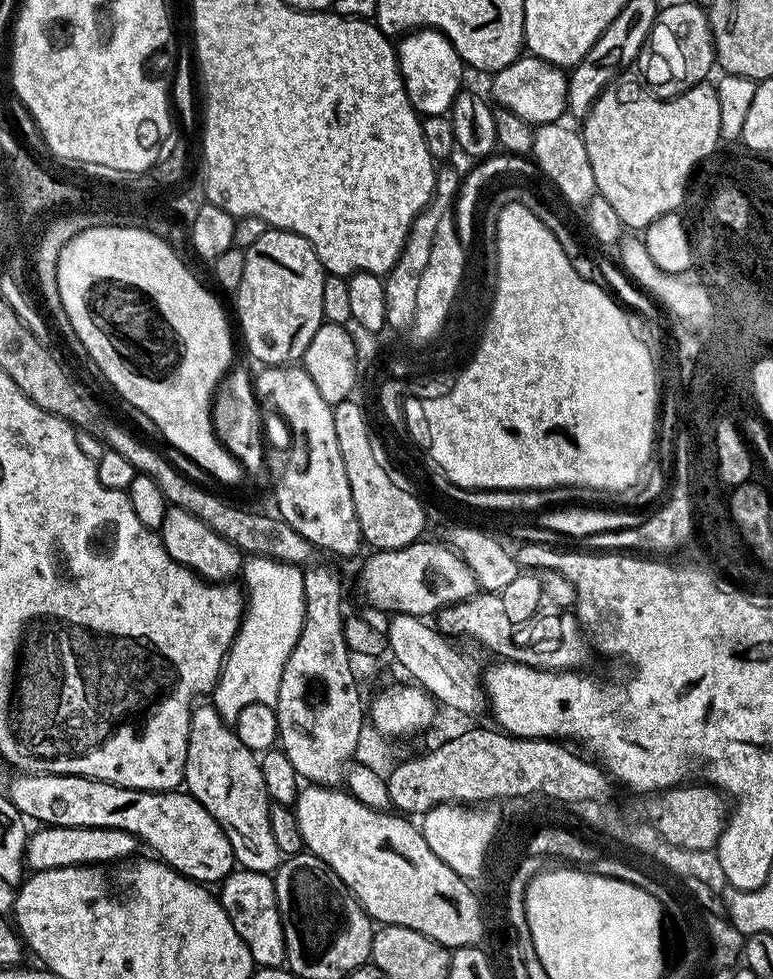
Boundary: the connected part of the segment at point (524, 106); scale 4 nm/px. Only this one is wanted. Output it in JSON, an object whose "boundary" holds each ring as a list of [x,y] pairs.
{"boundary":[[[521,54],[514,62],[510,62],[510,66],[494,73],[491,80],[493,96],[491,99],[499,107],[508,108],[528,125],[555,124],[561,119],[560,115],[568,112],[568,77],[565,69],[555,68],[554,65],[539,60],[537,56]]]}

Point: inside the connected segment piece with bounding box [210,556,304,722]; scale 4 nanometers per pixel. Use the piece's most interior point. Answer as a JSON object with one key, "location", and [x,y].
{"location":[274,610]}

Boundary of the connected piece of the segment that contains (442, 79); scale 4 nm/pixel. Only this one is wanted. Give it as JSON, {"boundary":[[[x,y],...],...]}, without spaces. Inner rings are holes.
{"boundary":[[[418,28],[403,37],[396,48],[396,59],[400,61],[400,73],[404,88],[413,108],[421,117],[445,115],[451,109],[454,98],[462,91],[460,79],[466,73],[466,65],[458,50],[434,28]]]}

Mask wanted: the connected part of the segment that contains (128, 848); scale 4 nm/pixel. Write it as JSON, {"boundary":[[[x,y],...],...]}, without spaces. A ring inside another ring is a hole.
{"boundary":[[[40,826],[35,829],[29,835],[28,838],[28,851],[26,853],[26,864],[32,872],[41,872],[42,870],[54,870],[55,868],[78,868],[81,866],[105,866],[104,864],[112,864],[115,860],[117,862],[127,861],[129,858],[137,855],[136,847],[138,847],[138,841],[134,834],[130,834],[126,830],[114,830],[113,828],[83,828],[82,826],[74,826],[73,828],[54,828],[51,826]]]}

